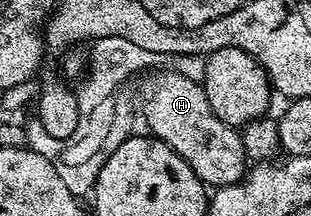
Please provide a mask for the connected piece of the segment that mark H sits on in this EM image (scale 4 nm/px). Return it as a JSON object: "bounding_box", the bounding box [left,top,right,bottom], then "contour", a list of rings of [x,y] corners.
{"bounding_box":[144,72,248,188],"contour":[[[162,72],[146,86],[144,118],[151,135],[182,156],[201,182],[210,188],[240,182],[248,171],[248,157],[239,131],[217,117],[203,85],[178,72]]]}

